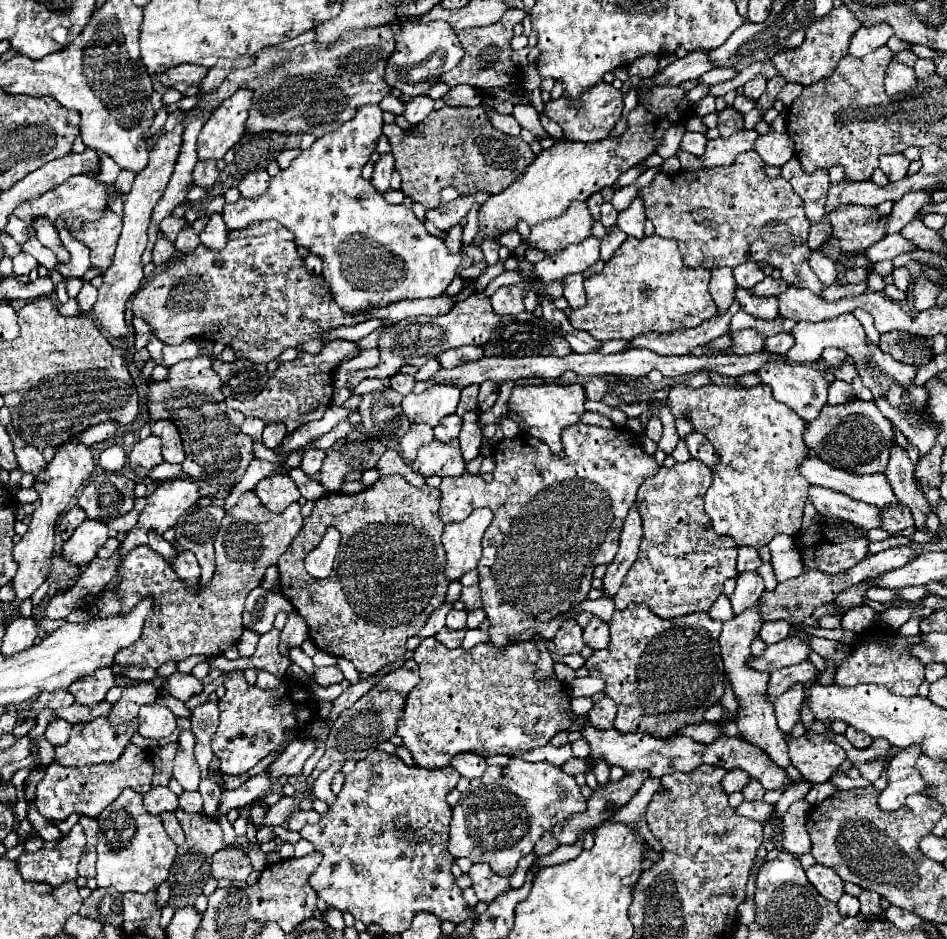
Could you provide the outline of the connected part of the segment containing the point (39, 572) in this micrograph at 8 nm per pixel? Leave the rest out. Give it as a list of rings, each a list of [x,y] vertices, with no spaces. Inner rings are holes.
[[[69,439],[57,449],[53,461],[45,467],[45,473],[41,473],[41,477],[35,479],[33,489],[39,493],[39,509],[33,513],[29,529],[21,537],[21,543],[17,543],[15,549],[13,549],[13,559],[19,563],[19,569],[17,569],[17,575],[11,581],[11,585],[15,587],[15,593],[17,593],[15,601],[11,601],[11,607],[9,607],[11,611],[17,609],[23,599],[31,597],[33,591],[49,575],[49,561],[53,557],[55,521],[69,507],[69,503],[75,499],[75,493],[91,479],[93,471],[95,471],[95,457],[93,457],[91,449],[83,443],[77,443],[77,441]]]

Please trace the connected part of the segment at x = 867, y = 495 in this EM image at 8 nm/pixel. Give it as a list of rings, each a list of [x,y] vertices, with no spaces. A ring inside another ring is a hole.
[[[805,459],[799,465],[799,473],[811,483],[819,487],[827,487],[833,491],[841,491],[851,499],[865,501],[875,507],[895,505],[897,497],[893,495],[883,473],[875,475],[857,475],[843,469],[835,469],[821,459]]]

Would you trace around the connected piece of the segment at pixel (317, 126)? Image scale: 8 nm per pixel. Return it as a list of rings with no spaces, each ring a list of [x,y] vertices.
[[[401,23],[383,27],[369,27],[341,35],[331,47],[315,43],[301,45],[293,51],[263,49],[257,55],[255,65],[239,71],[231,71],[219,89],[211,91],[197,107],[219,107],[241,85],[255,91],[253,105],[247,119],[249,133],[279,131],[279,133],[313,133],[321,137],[339,129],[345,121],[369,103],[379,103],[391,93],[385,81],[385,65],[395,49],[395,35],[401,31]]]

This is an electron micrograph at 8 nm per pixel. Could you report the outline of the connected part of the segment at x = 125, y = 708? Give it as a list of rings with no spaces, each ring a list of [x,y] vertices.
[[[115,675],[115,685],[123,689],[121,699],[111,707],[107,719],[113,725],[121,725],[135,719],[141,705],[153,704],[159,697],[159,691],[155,689],[153,681],[141,681],[135,683],[133,679],[125,675]]]

